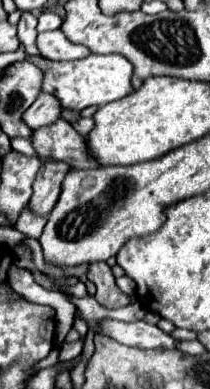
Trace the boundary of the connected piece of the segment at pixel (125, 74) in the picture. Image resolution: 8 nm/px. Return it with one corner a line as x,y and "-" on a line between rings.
91,54
87,58
73,62
51,62
43,58
35,58
31,62
43,70
45,76
43,92
57,96
61,100
61,106
69,110
83,110
87,106
105,106
133,92
131,86
133,64
121,54
105,54
105,56

